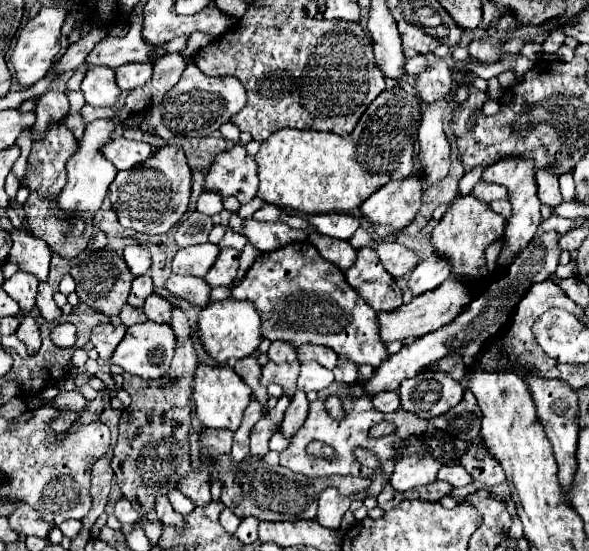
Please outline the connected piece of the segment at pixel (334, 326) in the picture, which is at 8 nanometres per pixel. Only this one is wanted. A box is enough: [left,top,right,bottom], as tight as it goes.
[232,241,390,369]

